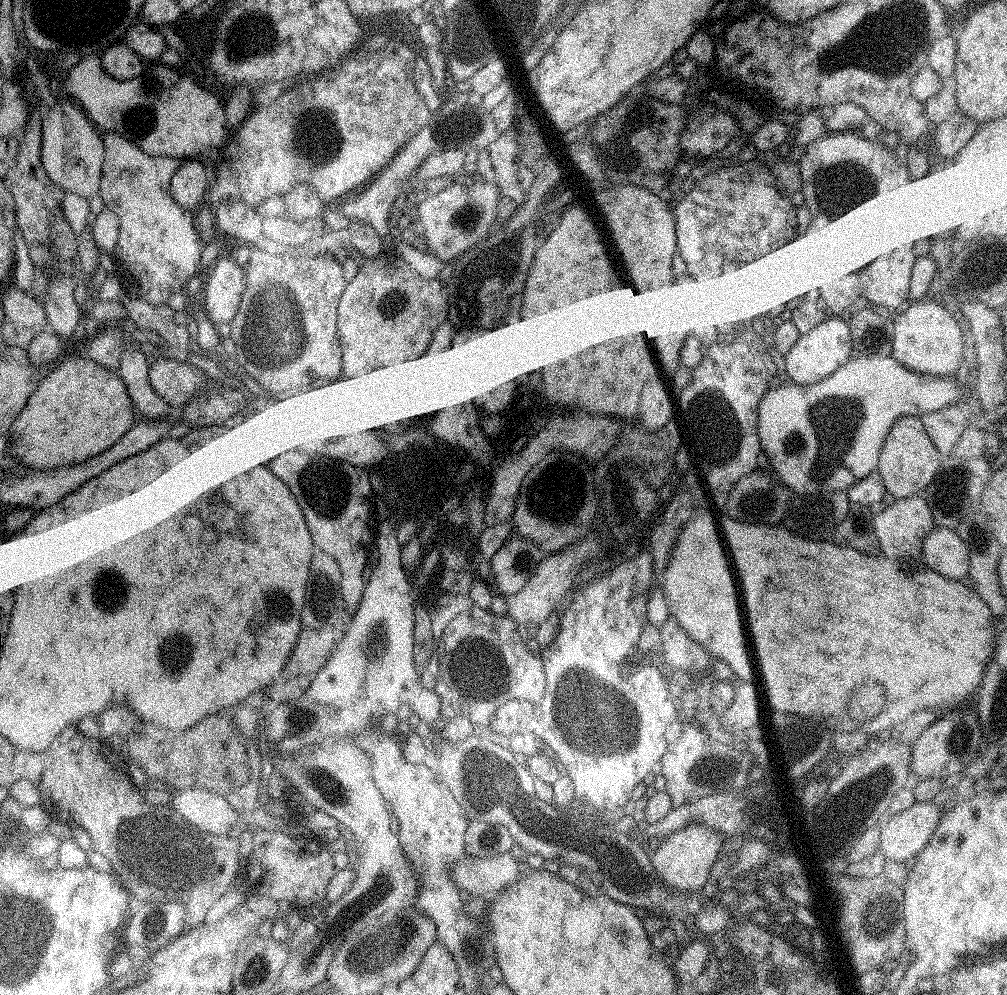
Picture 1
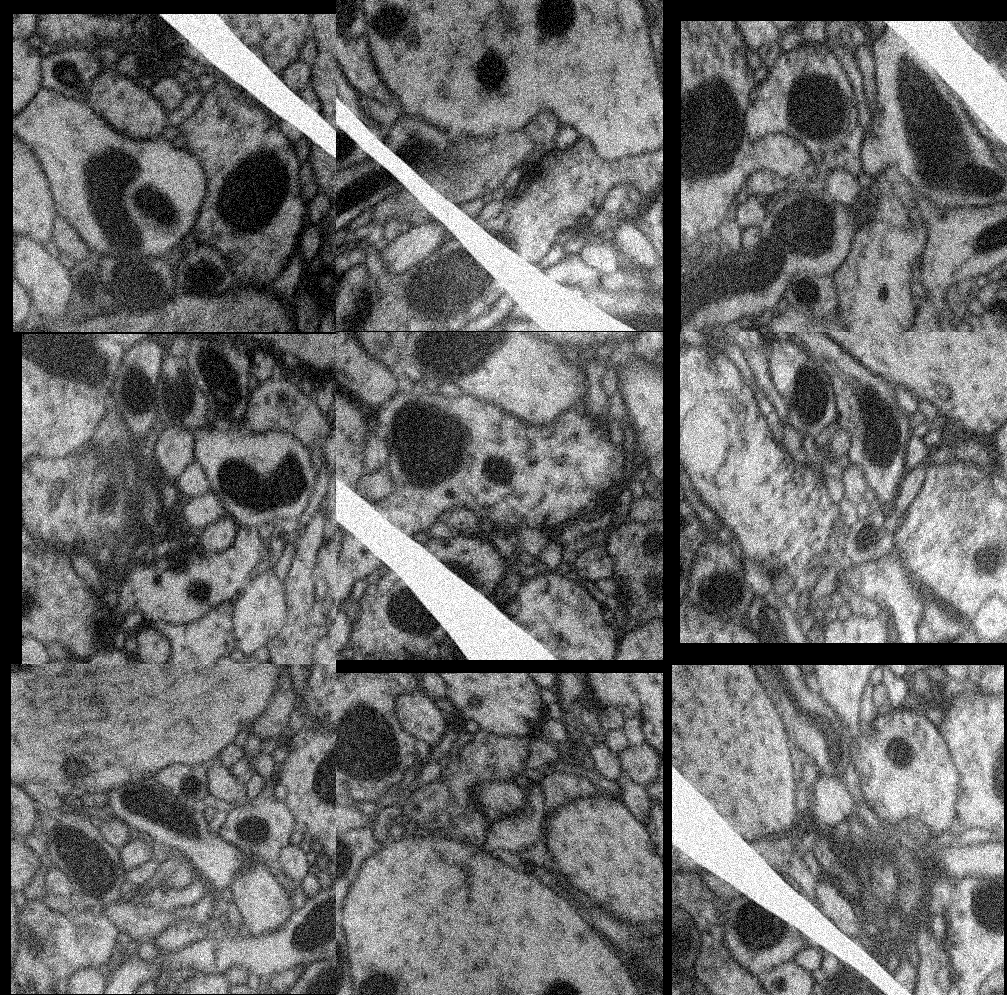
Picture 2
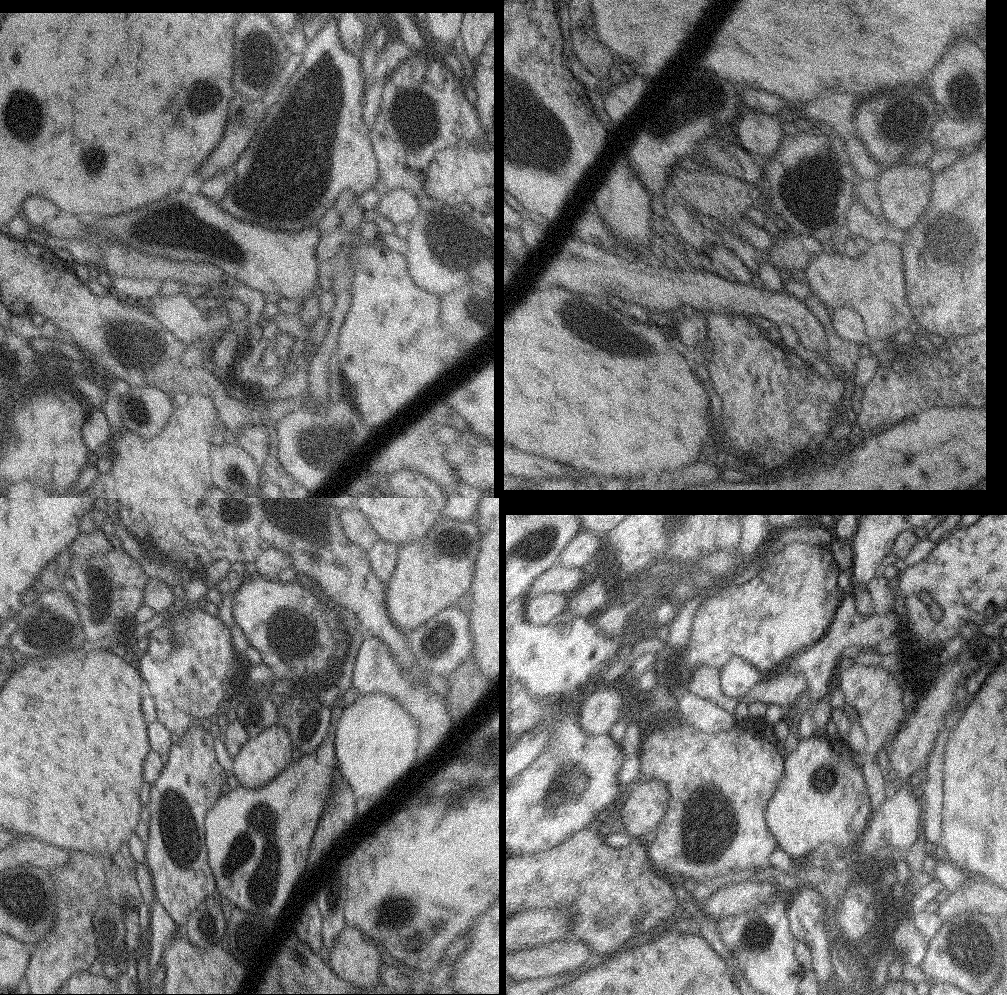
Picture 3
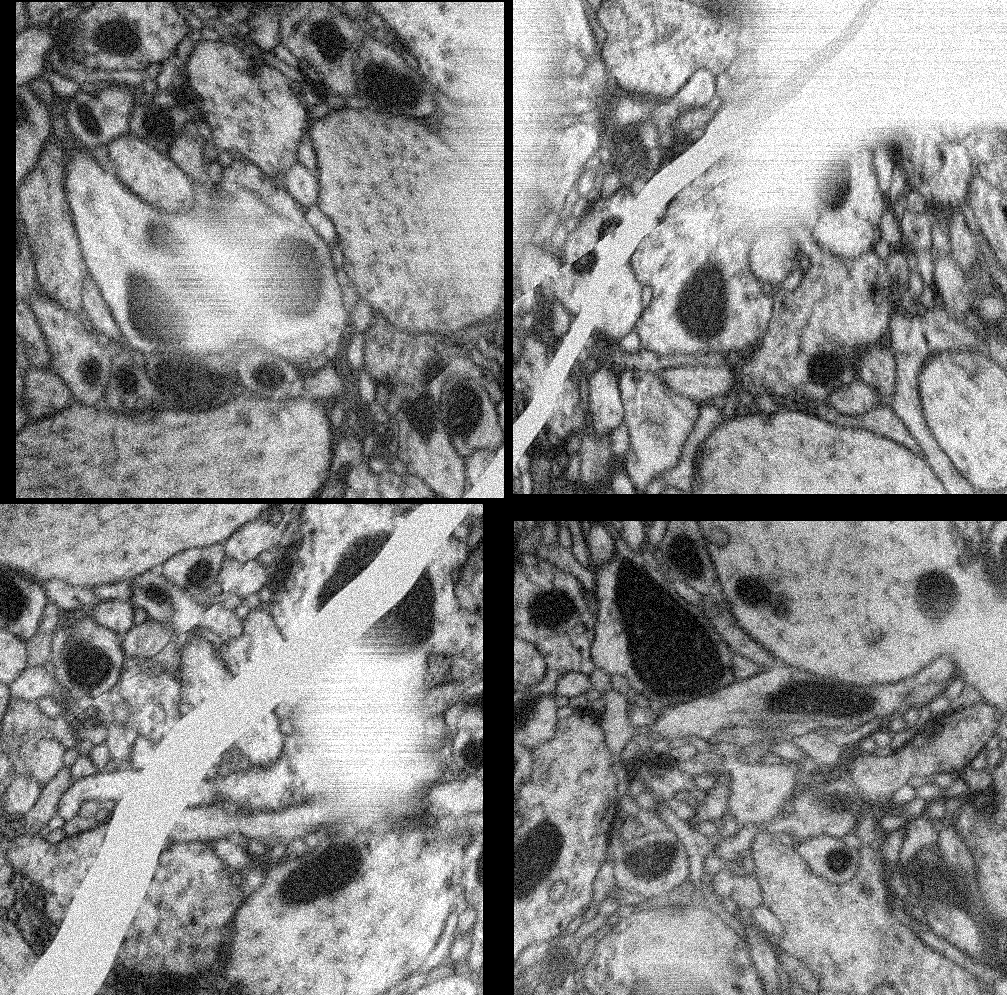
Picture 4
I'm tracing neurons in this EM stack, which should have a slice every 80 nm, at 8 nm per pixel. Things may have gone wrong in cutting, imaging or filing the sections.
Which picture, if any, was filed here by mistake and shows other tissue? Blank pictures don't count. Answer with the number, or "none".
none

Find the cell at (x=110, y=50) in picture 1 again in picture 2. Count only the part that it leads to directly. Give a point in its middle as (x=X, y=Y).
(x=220, y=535)

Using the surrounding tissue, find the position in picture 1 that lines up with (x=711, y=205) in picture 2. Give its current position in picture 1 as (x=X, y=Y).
(x=586, y=772)

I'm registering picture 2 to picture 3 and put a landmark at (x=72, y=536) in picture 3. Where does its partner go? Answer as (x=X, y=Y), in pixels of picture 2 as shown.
(x=691, y=485)

